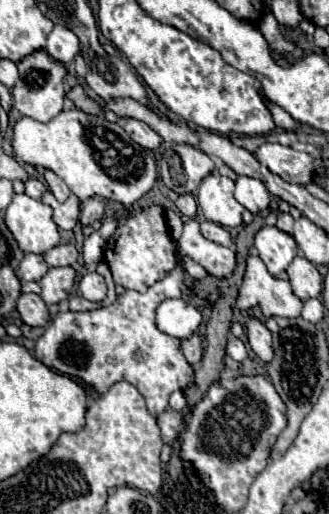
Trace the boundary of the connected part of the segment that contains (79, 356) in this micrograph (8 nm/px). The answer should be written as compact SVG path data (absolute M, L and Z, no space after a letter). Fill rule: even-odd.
M179 262L179 266L175 266L163 280L155 282L145 294L135 292L135 290L127 290L125 294L117 296L117 300L109 306L103 306L99 310L89 310L89 312L63 312L57 314L53 318L53 322L47 326L45 334L35 342L35 358L45 364L47 368L65 374L89 388L93 388L97 394L107 392L115 382L125 380L129 384L133 384L141 396L147 402L147 410L157 416L161 414L161 410L167 408L169 404L169 396L171 392L179 390L181 386L187 386L189 382L193 382L195 372L193 366L185 360L185 356L181 354L181 340L163 334L157 324L155 324L155 310L157 306L165 300L165 298L179 298L183 294L183 274L185 274L185 266L183 262Z

